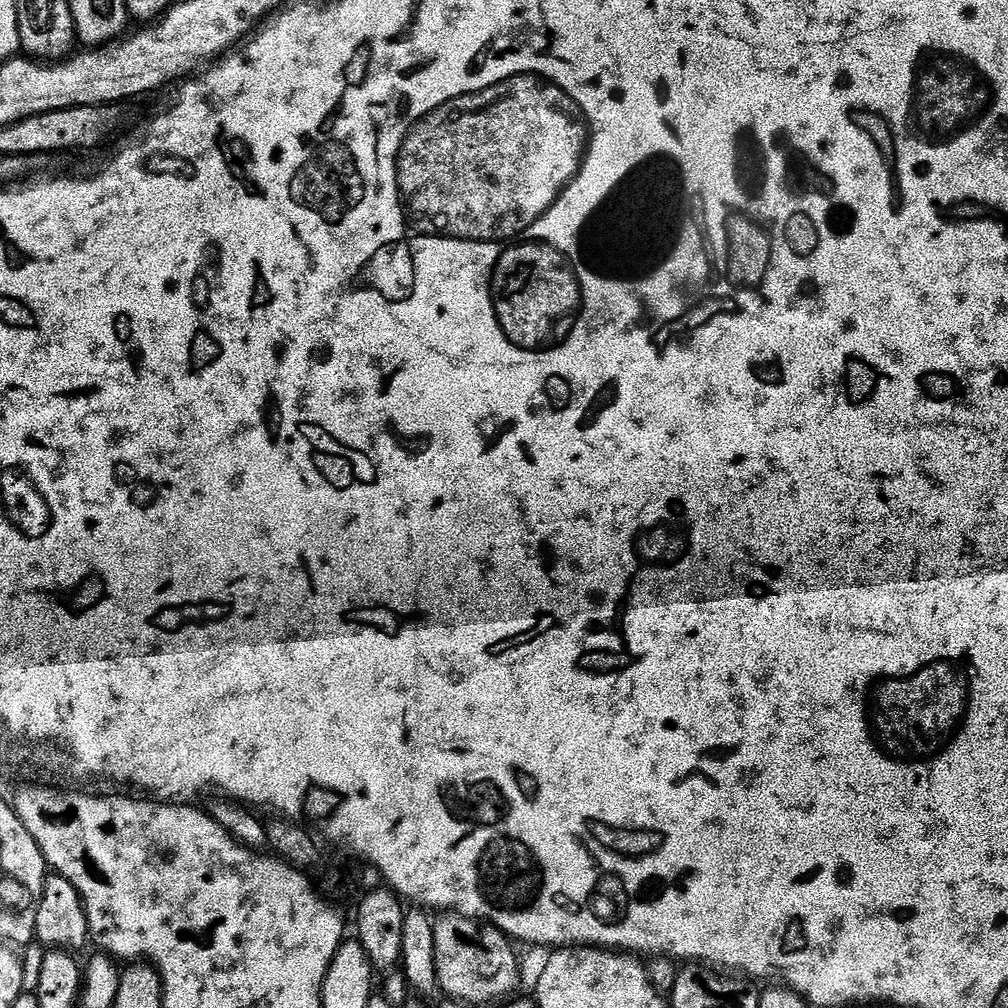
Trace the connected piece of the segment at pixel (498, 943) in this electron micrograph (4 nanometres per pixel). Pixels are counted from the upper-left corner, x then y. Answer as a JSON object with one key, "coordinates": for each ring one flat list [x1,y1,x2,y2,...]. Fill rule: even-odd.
{"coordinates":[[457,910,445,911,441,916,444,917,435,921,434,930,436,983,439,991,456,1000,465,1000,468,1004,486,1004,514,991,520,980,520,968,516,965,513,941,494,925,485,923,481,926,471,916]]}

